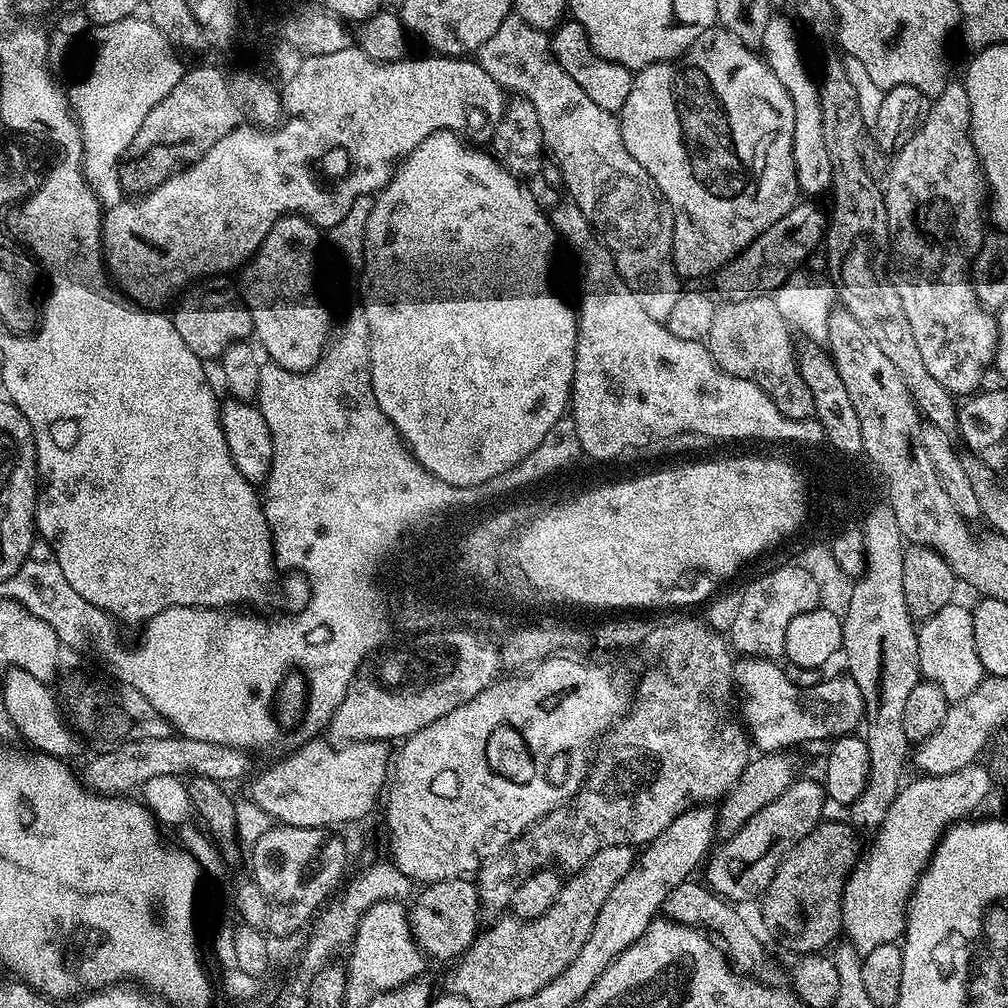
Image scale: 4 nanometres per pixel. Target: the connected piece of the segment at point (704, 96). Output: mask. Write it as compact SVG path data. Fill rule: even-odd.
M723 26L713 27L707 32L703 32L699 38L696 39L694 47L691 49L690 54L685 55L683 58L673 59L671 62L661 62L659 64L647 65L635 73L632 81L632 89L630 90L630 98L626 98L624 105L620 107L618 113L618 119L620 121L620 129L622 130L622 142L626 146L626 150L630 150L630 154L634 158L634 162L638 162L638 166L642 166L650 174L653 185L657 192L660 193L663 203L670 209L670 255L673 264L676 265L676 271L681 277L687 278L687 276L708 276L719 273L721 269L732 263L749 244L752 243L756 237L761 236L770 226L774 226L779 223L783 216L791 209L796 207L798 203L798 197L796 194L801 191L799 183L796 180L795 166L792 162L792 139L794 138L794 104L791 101L790 94L787 92L785 86L772 72L771 66L768 61L759 56L753 49L749 48L743 42L739 40L733 33L730 33Z

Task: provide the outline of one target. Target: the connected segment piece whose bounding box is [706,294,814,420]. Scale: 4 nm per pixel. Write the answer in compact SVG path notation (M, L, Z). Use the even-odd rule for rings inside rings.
M744 294L717 307L706 341L707 350L726 374L757 384L783 416L804 420L813 415L814 398L802 378L797 355L790 344L790 324L771 295L756 295Z

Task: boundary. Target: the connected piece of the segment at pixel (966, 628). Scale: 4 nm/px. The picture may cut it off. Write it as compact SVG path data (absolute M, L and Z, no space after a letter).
M959 602L947 604L923 621L919 625L916 641L921 677L938 685L949 702L964 700L983 682L986 673L974 642L972 614Z

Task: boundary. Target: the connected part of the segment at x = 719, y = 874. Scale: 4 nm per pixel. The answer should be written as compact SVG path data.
M796 779L780 796L761 805L749 820L728 836L729 840L717 852L715 849L707 857L707 887L729 902L763 897L788 849L821 823L820 811L824 804L826 805L826 793L819 779Z

